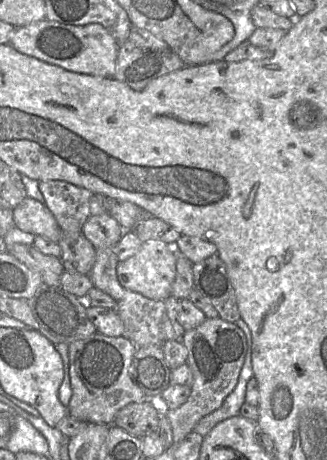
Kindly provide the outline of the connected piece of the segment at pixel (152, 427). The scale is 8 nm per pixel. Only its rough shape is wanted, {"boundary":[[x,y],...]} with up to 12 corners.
{"boundary":[[152,400],[120,409],[113,425],[143,438],[155,431],[160,412]]}

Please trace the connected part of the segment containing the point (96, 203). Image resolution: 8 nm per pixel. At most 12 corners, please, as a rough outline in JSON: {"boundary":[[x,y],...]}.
{"boundary":[[39,181],[63,231],[107,212],[106,196],[65,181]]}

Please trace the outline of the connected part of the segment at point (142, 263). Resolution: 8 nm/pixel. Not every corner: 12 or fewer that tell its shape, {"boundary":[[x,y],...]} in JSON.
{"boundary":[[144,242],[119,262],[120,284],[153,300],[172,295],[177,250]]}

